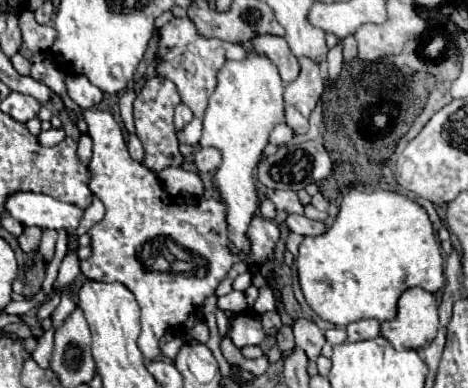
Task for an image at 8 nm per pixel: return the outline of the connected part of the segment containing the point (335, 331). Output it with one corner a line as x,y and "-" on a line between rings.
333,327
333,329
325,331
325,337
327,337
327,343
325,343
323,351
321,351
321,355
325,355
325,357
331,357
333,345
339,345
339,343
347,341
347,333
345,333
343,327

